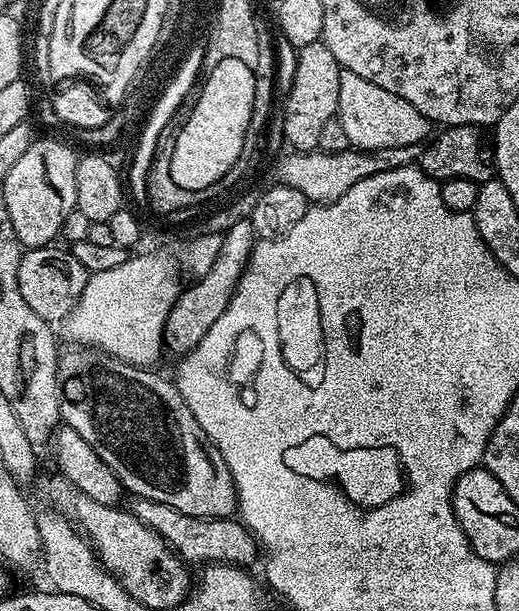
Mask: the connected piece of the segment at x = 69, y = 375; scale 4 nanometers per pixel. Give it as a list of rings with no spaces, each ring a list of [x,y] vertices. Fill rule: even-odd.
[[[67,346],[58,358],[58,381],[62,395],[62,419],[65,427],[76,430],[96,454],[120,478],[127,493],[143,500],[164,502],[180,514],[201,520],[225,520],[238,510],[238,495],[232,474],[216,446],[204,434],[200,422],[188,410],[173,379],[157,376],[149,367],[138,367],[98,348]]]

